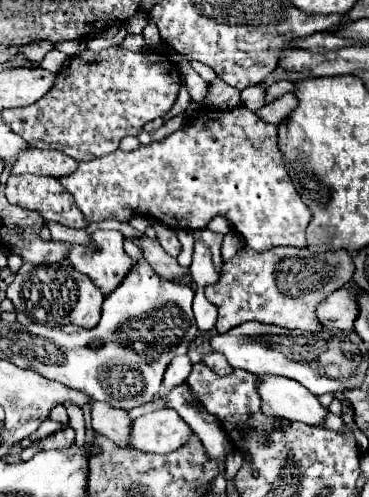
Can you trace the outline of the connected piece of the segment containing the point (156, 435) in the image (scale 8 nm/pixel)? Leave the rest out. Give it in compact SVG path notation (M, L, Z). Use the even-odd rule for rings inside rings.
M169 408L145 414L133 422L131 448L155 454L169 454L185 446L191 436L187 422Z

